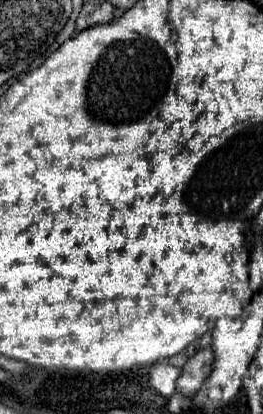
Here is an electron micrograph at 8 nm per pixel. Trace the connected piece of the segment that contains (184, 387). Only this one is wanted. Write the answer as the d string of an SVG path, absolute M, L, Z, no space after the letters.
M201 349L197 351L185 365L183 365L183 371L177 379L177 393L181 395L195 395L197 389L201 387L201 383L205 381L205 375L209 373L211 369L211 363L213 363L213 351L211 349Z

